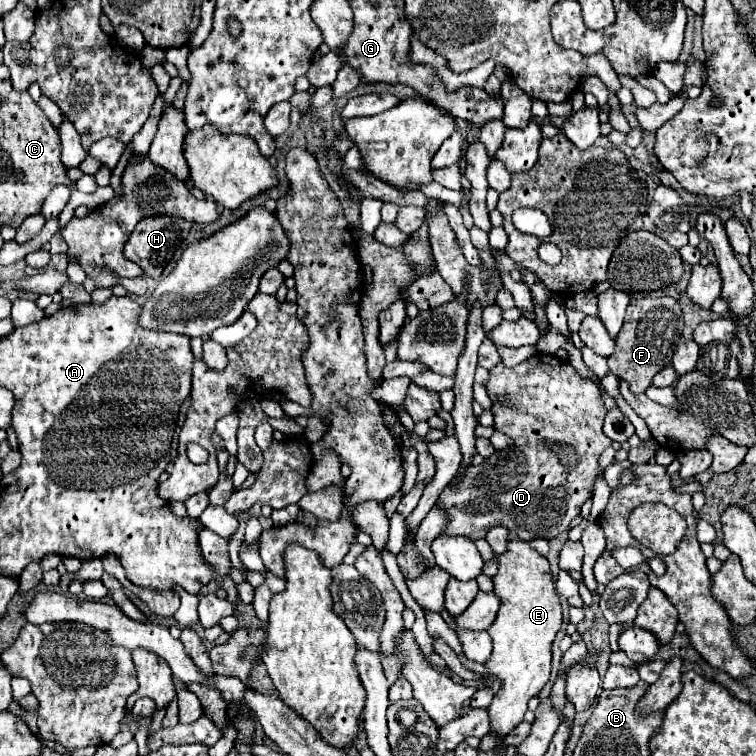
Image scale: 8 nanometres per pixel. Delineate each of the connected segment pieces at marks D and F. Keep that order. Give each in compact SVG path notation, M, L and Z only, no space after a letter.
M535 353L511 369L499 363L491 371L485 389L491 399L501 397L503 401L515 405L513 413L517 413L517 427L521 427L521 431L515 437L515 449L509 455L495 453L491 459L485 459L483 465L471 465L457 489L447 489L439 495L441 505L445 505L453 517L445 533L465 535L475 541L485 537L491 527L503 525L507 529L515 529L523 541L537 537L553 539L569 529L569 523L579 515L581 505L591 497L593 479L599 473L597 459L601 451L611 445L611 439L601 429L607 411L599 397L599 389L593 385L593 381L583 379L567 361L543 353Z
M637 297L627 307L627 319L615 339L615 351L609 355L609 369L629 383L631 393L639 395L649 385L655 373L671 365L671 357L681 341L683 313L673 297Z

